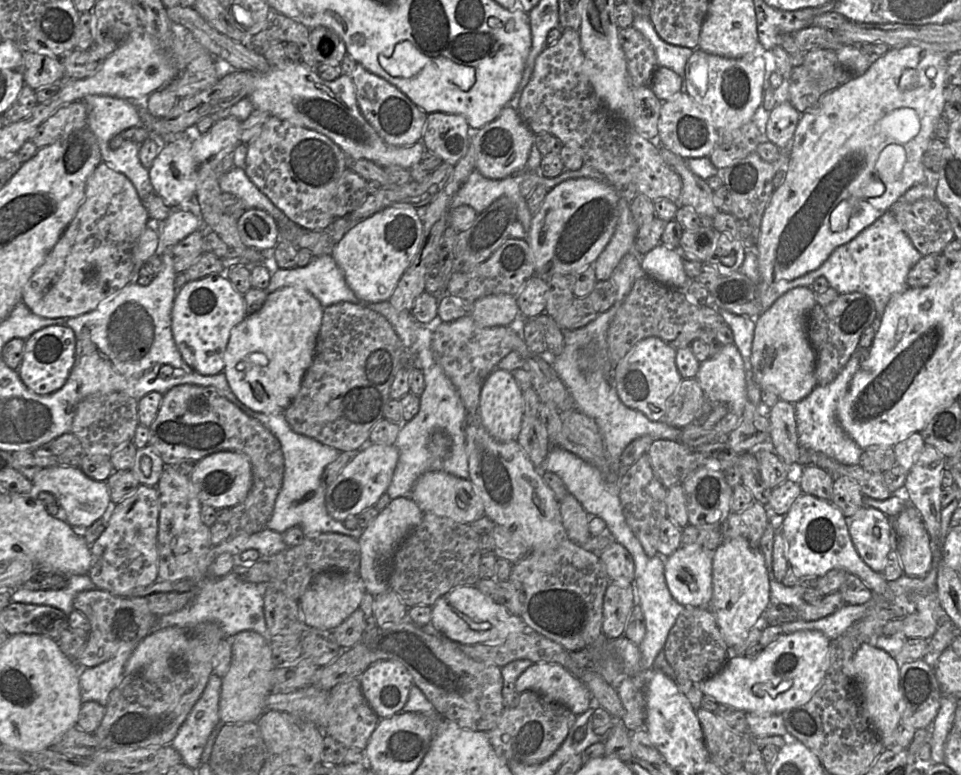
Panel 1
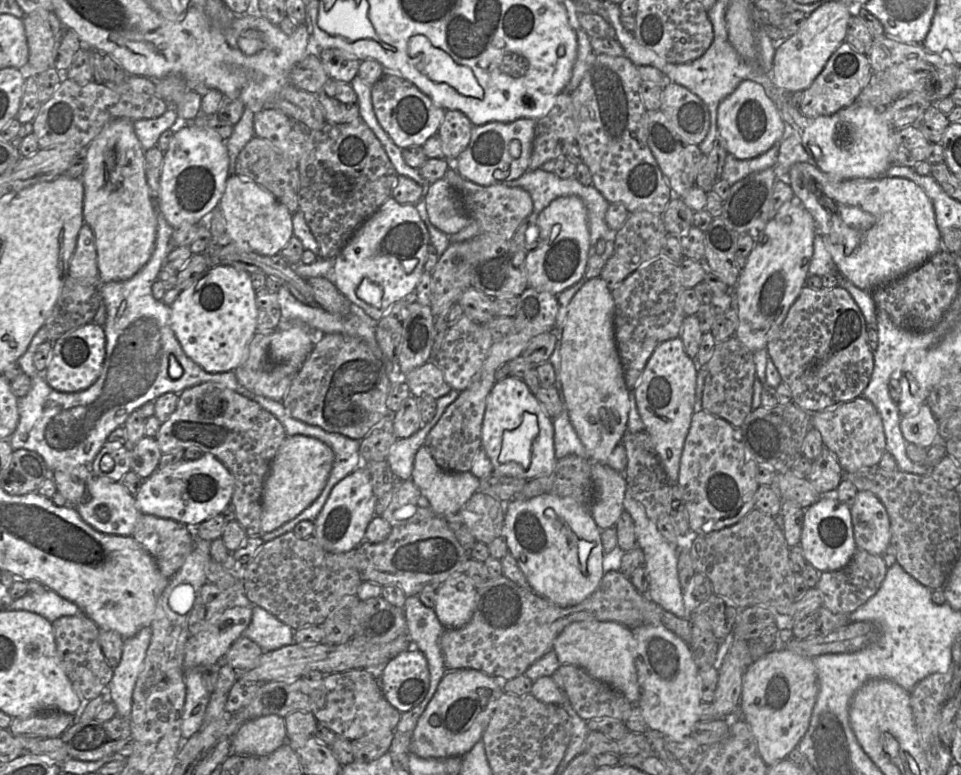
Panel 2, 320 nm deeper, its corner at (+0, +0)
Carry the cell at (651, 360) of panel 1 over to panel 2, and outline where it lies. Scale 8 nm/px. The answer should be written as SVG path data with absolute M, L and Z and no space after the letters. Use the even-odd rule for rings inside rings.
M677 337L656 347L633 389L639 415L652 438L653 451L671 483L678 482L680 459L694 413L696 378L694 360L687 355L681 338Z

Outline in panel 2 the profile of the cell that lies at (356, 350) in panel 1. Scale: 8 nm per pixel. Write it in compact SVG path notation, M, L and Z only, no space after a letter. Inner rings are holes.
M330 333L318 335L312 352L293 378L281 402L288 413L300 421L361 440L384 418L394 414L387 406L392 384L384 362L373 354L364 341L346 334Z

